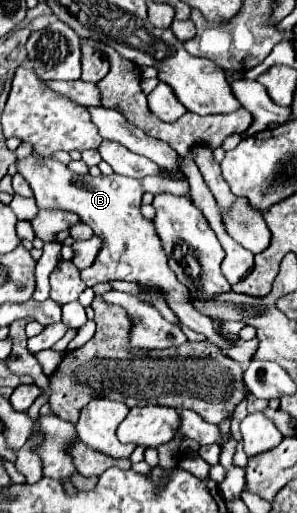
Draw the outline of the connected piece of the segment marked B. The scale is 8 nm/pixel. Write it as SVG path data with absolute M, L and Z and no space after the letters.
M33 156L25 160L17 160L19 174L29 182L31 190L35 192L35 200L39 210L63 210L63 212L73 212L85 222L87 226L93 228L93 232L103 240L101 252L97 260L93 262L91 268L81 270L81 278L87 286L95 286L99 282L109 282L109 280L127 280L127 282L141 282L149 286L157 286L165 292L165 302L171 306L171 310L179 316L181 324L203 334L209 342L213 342L219 348L231 348L235 346L233 342L227 342L215 326L213 320L197 312L189 304L187 288L175 278L175 274L167 266L167 256L161 248L161 240L155 232L155 226L151 220L143 218L140 207L142 197L145 192L173 192L175 195L189 195L189 182L187 180L165 180L159 176L145 176L145 178L127 178L119 174L111 176L97 176L93 178L91 174L87 176L77 176L73 174L65 164L47 158L45 162L35 160Z

